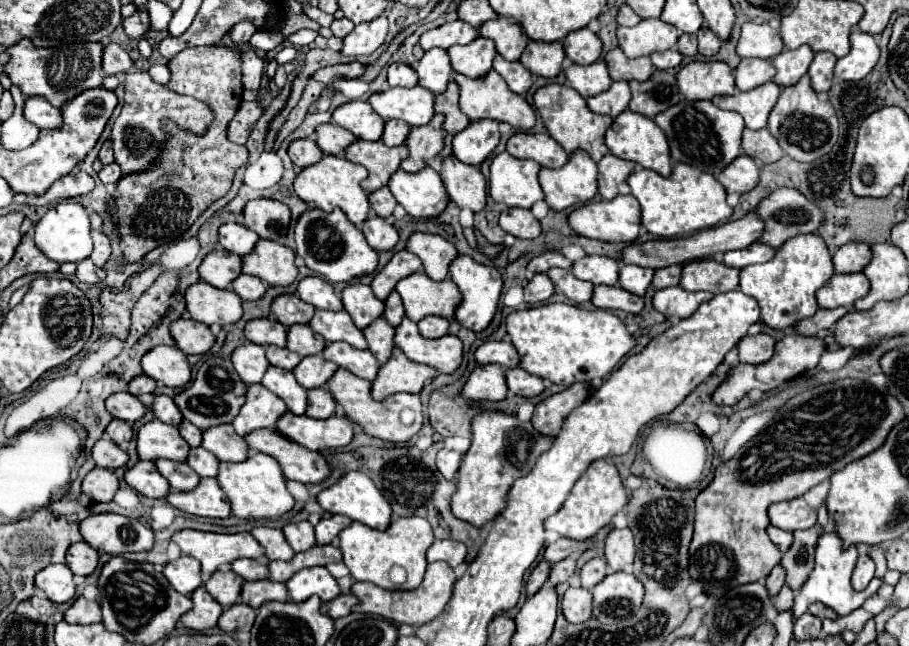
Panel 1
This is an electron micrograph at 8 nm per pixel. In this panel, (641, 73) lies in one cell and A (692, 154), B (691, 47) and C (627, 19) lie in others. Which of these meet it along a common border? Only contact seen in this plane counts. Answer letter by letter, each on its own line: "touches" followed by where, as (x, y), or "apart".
A: apart
B: apart
C: apart

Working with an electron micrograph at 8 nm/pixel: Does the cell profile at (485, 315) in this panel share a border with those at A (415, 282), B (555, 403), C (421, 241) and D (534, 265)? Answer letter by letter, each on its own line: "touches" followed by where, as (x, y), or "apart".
A: touches (459, 293)
B: apart
C: touches (450, 263)
D: apart

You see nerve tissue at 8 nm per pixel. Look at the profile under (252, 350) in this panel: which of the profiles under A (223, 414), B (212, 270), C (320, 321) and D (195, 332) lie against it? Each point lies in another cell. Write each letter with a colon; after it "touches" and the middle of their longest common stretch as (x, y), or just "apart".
A: touches (236, 371)
B: apart
C: apart
D: apart

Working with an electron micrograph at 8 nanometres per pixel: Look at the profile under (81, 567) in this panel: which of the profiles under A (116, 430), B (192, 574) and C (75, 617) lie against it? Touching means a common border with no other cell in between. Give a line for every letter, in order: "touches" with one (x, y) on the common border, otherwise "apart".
A: apart
B: apart
C: apart

